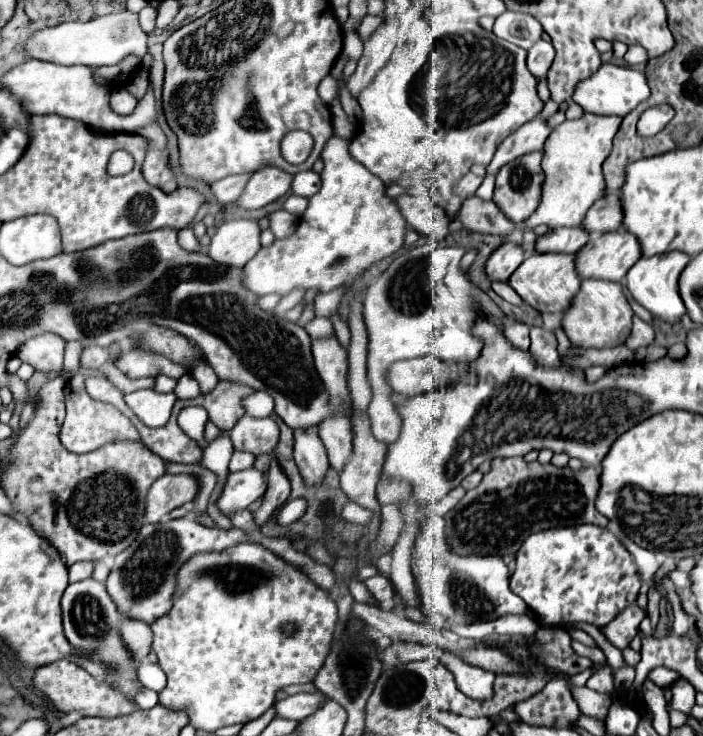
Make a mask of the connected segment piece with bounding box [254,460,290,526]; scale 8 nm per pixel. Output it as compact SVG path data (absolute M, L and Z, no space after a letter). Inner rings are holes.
M272 460L270 468L268 468L268 490L264 496L264 504L254 514L254 520L258 526L262 526L274 514L274 510L278 510L288 500L288 496L290 496L288 482L290 480L286 478L282 466L276 460Z

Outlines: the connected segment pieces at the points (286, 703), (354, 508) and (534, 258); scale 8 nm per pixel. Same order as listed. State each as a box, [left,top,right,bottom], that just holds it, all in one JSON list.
[[276,692,328,720],[342,502,372,524],[508,252,582,312]]

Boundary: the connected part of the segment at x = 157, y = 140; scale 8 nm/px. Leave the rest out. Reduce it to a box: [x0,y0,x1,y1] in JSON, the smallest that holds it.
[134,124,176,192]

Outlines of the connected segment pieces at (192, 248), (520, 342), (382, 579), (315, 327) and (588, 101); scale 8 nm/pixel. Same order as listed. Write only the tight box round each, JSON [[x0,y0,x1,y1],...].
[[178,228,204,252],[504,322,530,350],[366,574,394,604],[306,318,334,340],[572,64,650,118]]

